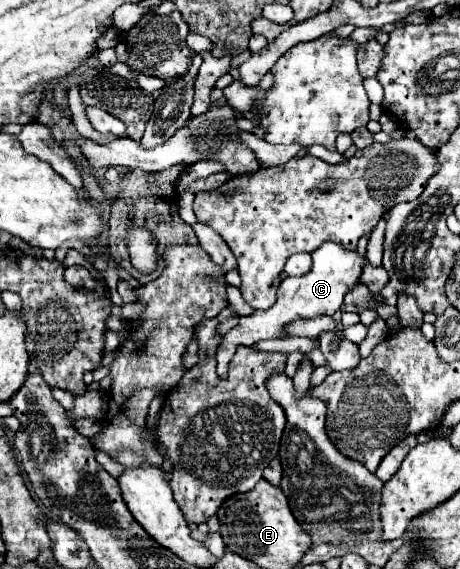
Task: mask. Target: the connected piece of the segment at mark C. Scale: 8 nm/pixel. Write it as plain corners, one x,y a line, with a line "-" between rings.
322,243
312,253
312,259
314,259
314,265
306,275
282,279
282,283
278,285
278,299
270,309
254,311
248,317
240,317
238,325
224,335
222,345
218,349
218,355
216,355
220,377
226,375
228,363
230,363
232,355
236,353
238,345
250,347
262,339
284,337
282,327
294,319
312,319
316,315
334,315
342,307
346,293
352,291
354,285
360,281
362,267
366,263
364,255
360,255
358,251
348,251
346,247
340,247
340,243

